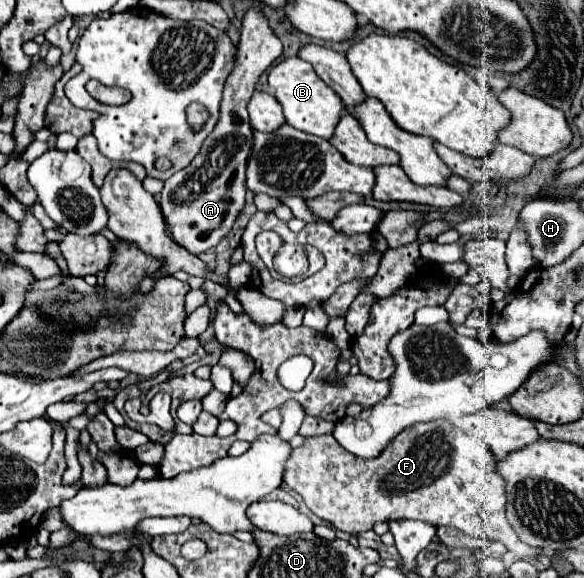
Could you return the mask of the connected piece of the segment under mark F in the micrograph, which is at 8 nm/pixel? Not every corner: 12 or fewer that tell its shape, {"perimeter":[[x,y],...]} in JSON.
{"perimeter":[[445,420],[379,456],[331,434],[293,448],[283,482],[349,534],[419,520],[523,544],[483,440]]}

